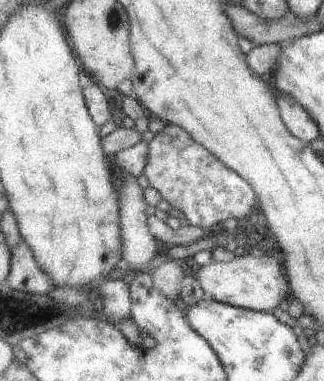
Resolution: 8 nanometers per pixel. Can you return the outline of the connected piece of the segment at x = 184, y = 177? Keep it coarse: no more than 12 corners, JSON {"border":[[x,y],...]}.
{"border":[[178,126],[148,142],[142,175],[188,225],[247,226],[248,182]]}

